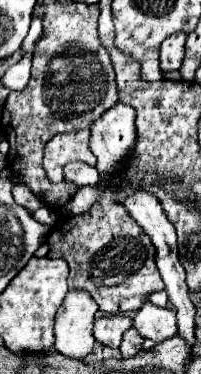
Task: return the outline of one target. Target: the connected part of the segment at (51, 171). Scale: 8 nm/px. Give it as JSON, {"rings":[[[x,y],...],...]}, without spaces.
{"rings":[[[78,130],[70,134],[58,134],[45,145],[43,168],[48,180],[62,182],[64,180],[62,168],[68,162],[82,160],[90,166],[96,166],[96,156],[92,156],[88,148],[88,138],[90,138],[88,130]]]}

